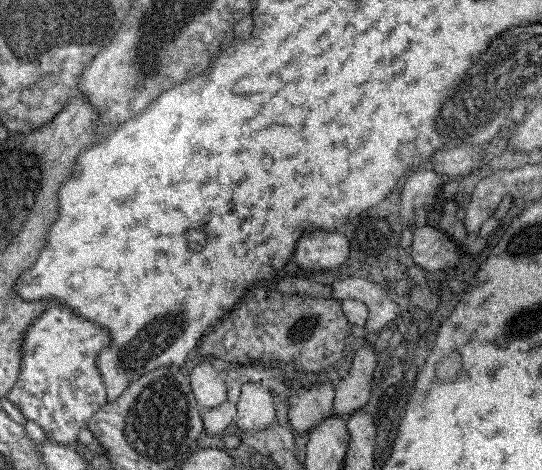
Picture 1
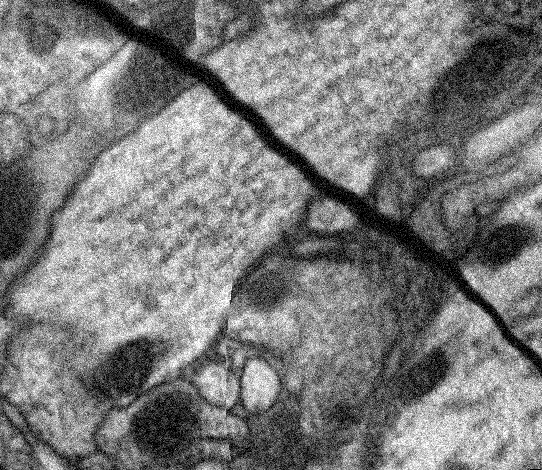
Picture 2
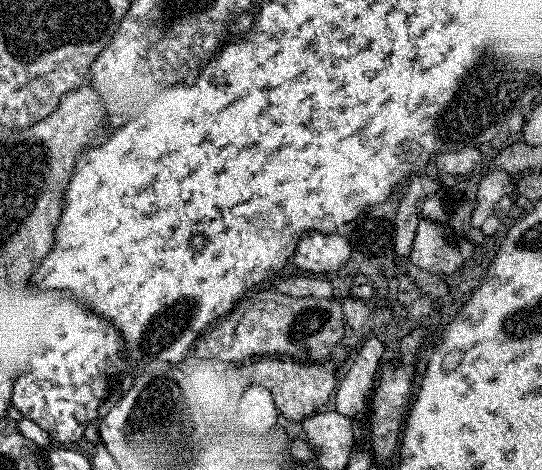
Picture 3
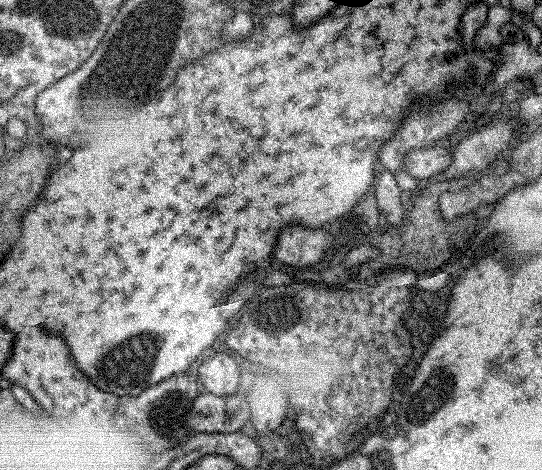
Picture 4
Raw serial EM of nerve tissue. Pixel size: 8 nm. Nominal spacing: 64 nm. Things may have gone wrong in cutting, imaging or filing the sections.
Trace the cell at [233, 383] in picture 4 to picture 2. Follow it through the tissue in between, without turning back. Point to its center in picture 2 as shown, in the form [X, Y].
[214, 382]

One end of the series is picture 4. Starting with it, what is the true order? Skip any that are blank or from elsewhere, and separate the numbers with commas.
4, 2, 1, 3

